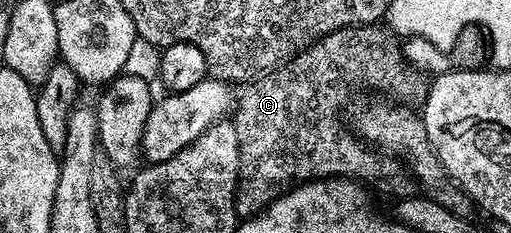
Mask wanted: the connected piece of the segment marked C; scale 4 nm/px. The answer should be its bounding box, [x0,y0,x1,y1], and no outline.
[233,23,417,217]

